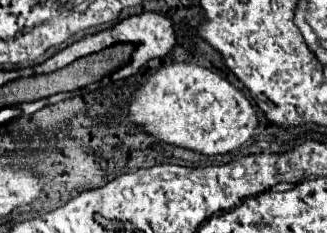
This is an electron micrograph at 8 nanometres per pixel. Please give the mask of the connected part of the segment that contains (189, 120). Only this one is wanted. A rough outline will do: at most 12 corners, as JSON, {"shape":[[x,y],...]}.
{"shape":[[195,64],[151,74],[129,106],[159,142],[245,144],[255,108]]}

